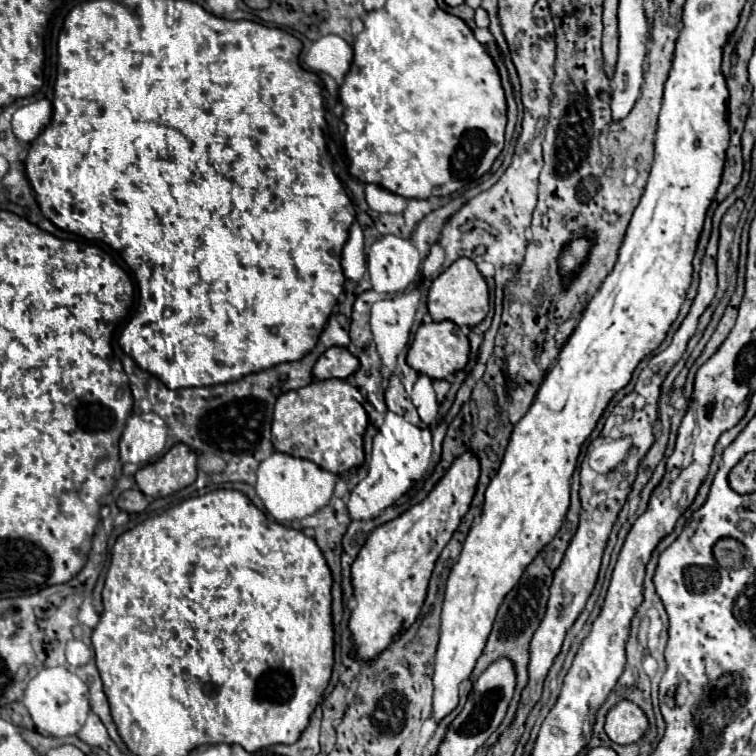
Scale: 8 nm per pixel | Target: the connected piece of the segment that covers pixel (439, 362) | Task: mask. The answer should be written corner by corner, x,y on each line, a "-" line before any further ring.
453,321
423,323
415,333
415,339
407,353
407,363
417,373
429,375
431,379
451,379
457,371
461,371
467,365
467,361
469,361
469,339

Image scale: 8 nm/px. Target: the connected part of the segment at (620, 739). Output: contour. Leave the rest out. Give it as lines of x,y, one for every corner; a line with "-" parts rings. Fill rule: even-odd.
629,701
617,703
609,713
605,721
605,731
609,739
617,745
631,745
637,743
649,727
649,721
641,707

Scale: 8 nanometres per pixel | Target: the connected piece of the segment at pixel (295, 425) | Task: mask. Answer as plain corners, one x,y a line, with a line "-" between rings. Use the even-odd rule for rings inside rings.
343,379
315,381
281,395
275,403
271,443
275,451
309,459
321,469
341,475
363,463
363,433
370,423
361,392

